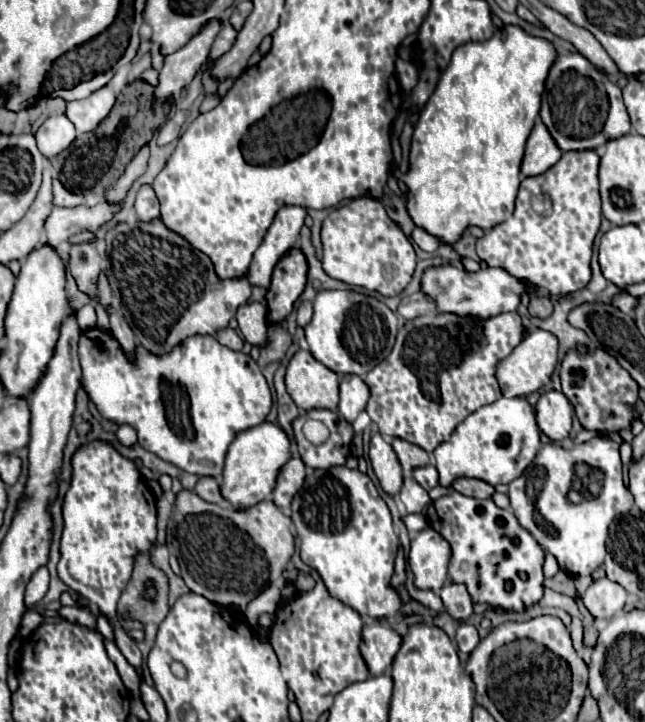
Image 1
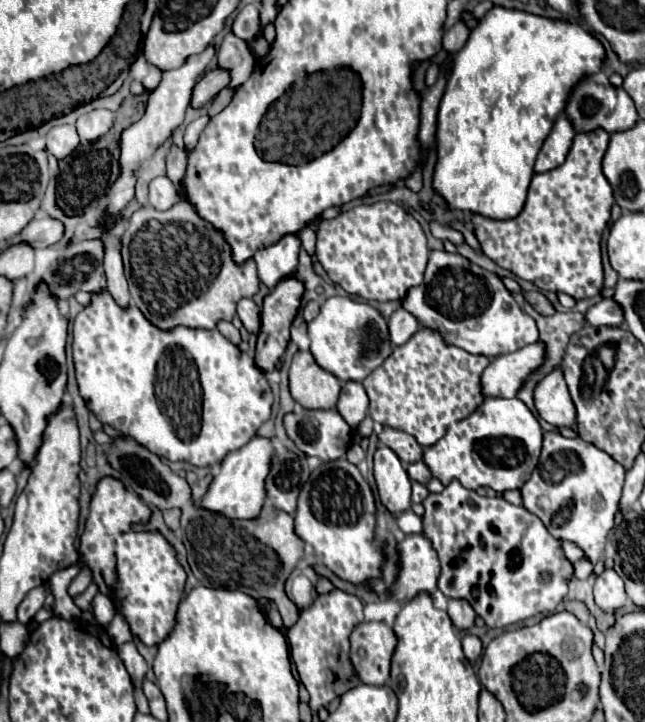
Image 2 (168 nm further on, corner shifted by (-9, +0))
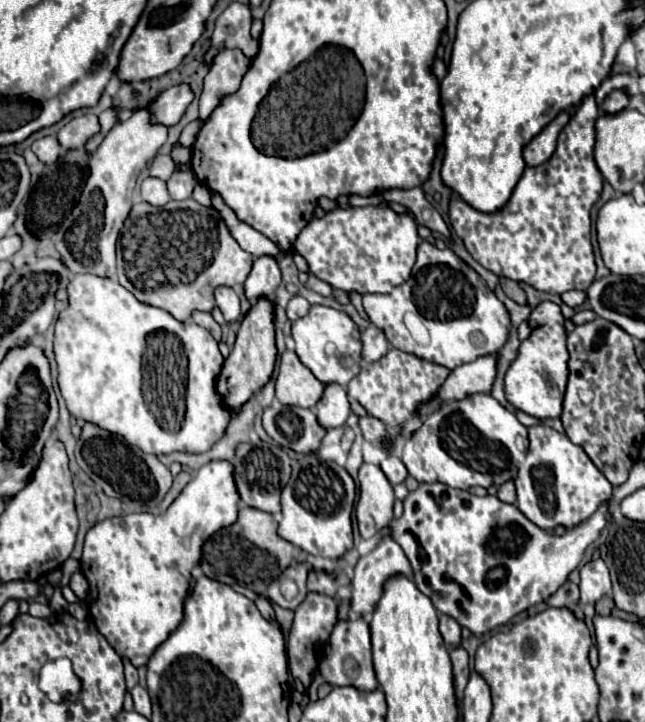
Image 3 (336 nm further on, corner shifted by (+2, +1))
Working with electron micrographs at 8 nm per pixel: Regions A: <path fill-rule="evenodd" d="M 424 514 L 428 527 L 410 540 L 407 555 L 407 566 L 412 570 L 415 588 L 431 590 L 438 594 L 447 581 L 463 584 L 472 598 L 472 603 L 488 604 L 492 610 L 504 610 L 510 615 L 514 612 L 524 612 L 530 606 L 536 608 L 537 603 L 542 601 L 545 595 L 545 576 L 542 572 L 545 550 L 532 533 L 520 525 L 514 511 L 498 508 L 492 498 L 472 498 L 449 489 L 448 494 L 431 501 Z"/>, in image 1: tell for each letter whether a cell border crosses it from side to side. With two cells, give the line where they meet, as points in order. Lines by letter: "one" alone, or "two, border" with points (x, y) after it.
A: two, border (428, 527), (435, 530), (449, 545), (449, 580)

